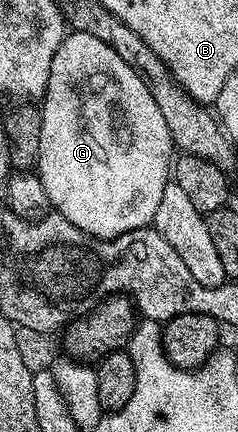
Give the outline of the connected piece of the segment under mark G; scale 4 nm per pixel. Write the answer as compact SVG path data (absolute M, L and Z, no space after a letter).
M71 32L63 39L53 56L53 64L49 68L49 84L41 99L41 140L39 141L39 161L37 173L41 184L45 184L45 196L49 196L51 210L65 216L69 224L77 224L81 232L94 238L116 238L130 230L141 230L150 227L155 220L157 204L161 204L161 192L165 192L167 183L173 174L173 143L169 136L169 127L165 125L165 116L161 116L161 108L153 96L149 96L149 88L145 88L145 80L109 48L97 40L97 36L89 36L85 32Z

